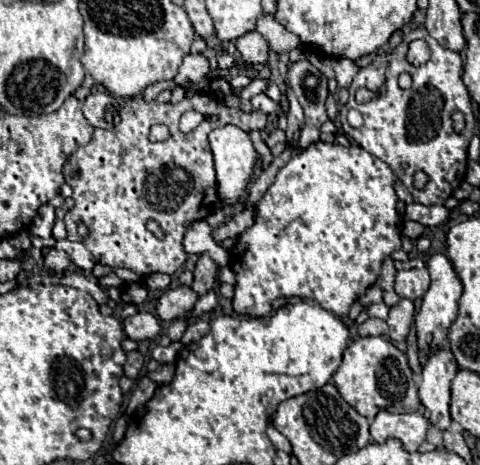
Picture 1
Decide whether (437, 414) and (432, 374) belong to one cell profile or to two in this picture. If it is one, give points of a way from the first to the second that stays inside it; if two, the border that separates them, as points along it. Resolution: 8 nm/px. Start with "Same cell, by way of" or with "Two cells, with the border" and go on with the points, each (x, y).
Same cell, by way of (429, 396)

